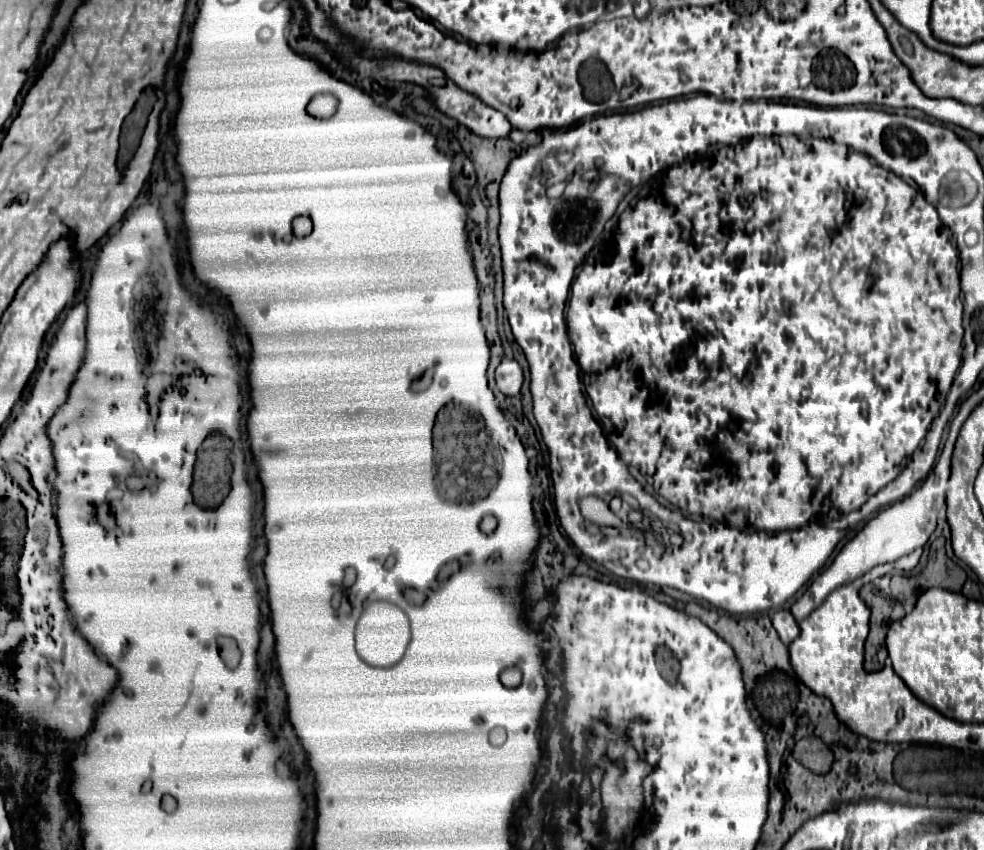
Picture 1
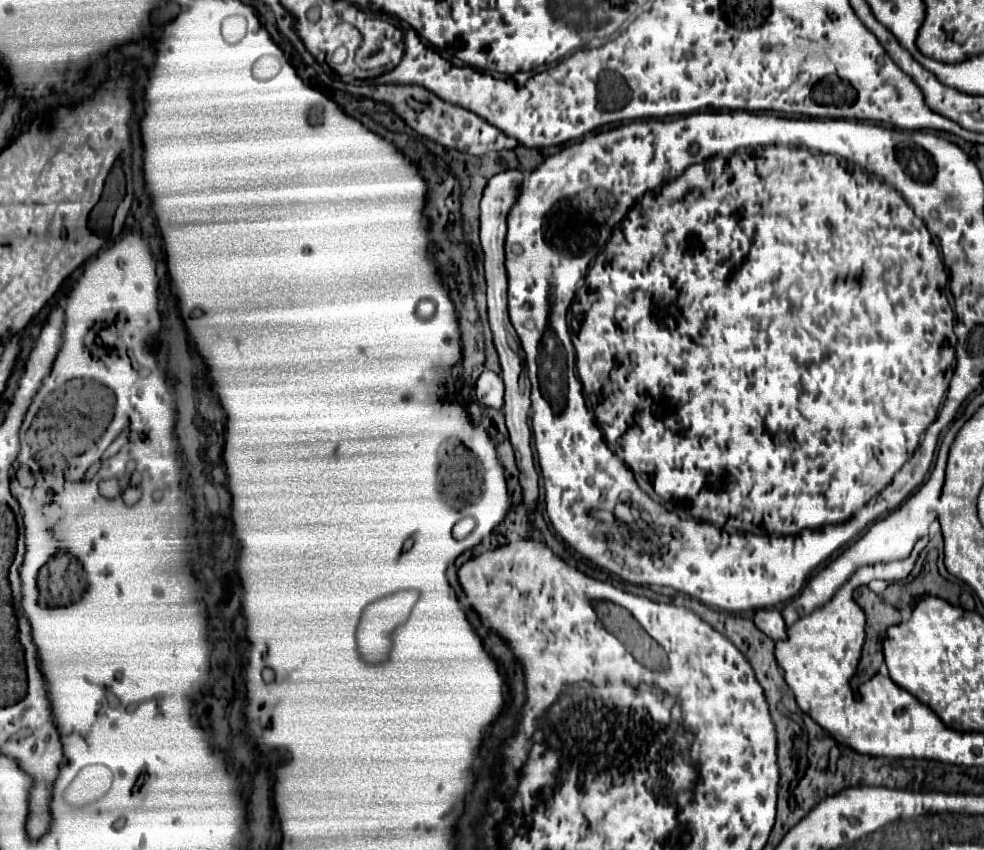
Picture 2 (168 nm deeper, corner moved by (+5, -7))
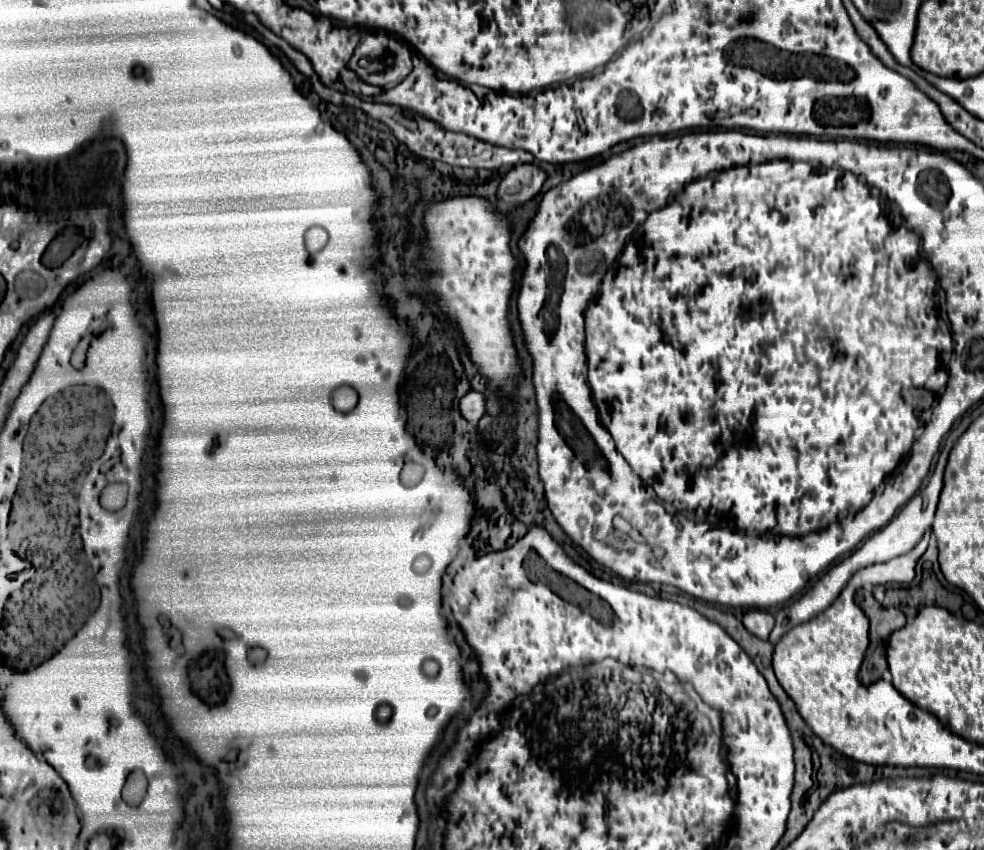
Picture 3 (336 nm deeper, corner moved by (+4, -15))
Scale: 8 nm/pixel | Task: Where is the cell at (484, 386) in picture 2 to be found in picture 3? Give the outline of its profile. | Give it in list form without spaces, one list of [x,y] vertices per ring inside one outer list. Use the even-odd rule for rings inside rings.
[[[470,391],[466,393],[462,399],[460,399],[460,411],[462,411],[462,417],[470,423],[478,423],[478,419],[484,415],[484,395],[482,393],[476,393],[476,391]]]

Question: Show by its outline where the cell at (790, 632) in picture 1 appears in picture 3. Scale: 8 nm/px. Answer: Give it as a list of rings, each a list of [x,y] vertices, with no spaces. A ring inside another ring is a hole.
[[[746,611],[742,617],[742,623],[752,635],[758,635],[760,639],[768,639],[774,627],[774,617],[766,611]]]

